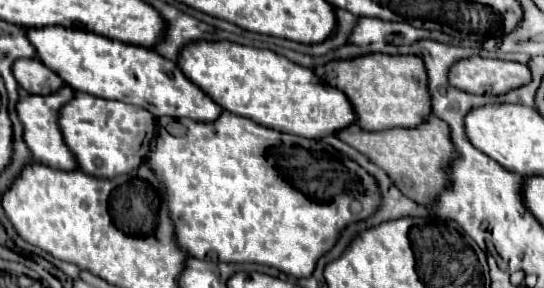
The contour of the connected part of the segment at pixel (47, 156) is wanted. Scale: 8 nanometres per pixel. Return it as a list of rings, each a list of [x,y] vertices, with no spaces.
[[[65,86],[59,92],[49,94],[49,96],[27,96],[27,98],[19,100],[17,114],[19,114],[19,118],[21,118],[23,126],[25,126],[25,142],[31,148],[33,158],[39,164],[51,166],[55,170],[77,170],[79,168],[73,152],[69,150],[69,146],[63,140],[61,126],[59,126],[59,110],[73,98],[75,98],[75,90]]]

